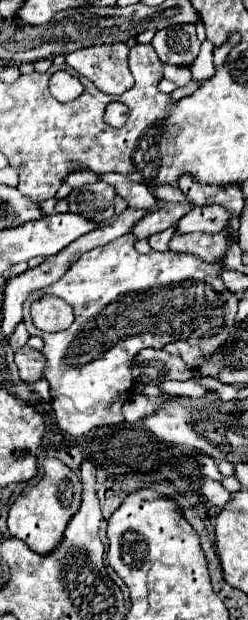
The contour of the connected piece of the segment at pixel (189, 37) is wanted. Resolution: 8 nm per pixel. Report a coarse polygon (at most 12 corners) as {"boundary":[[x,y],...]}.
{"boundary":[[193,25],[165,27],[151,45],[169,65],[191,65],[201,47]]}

